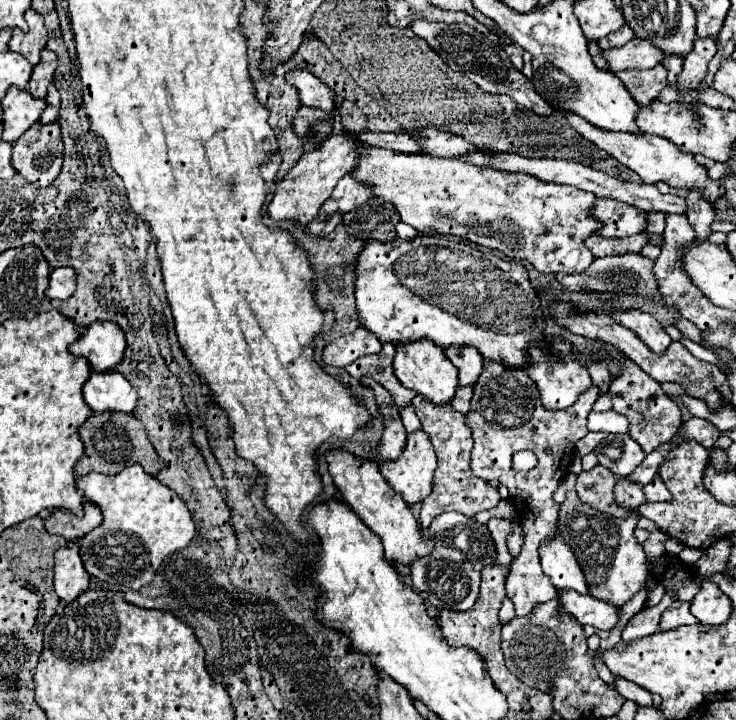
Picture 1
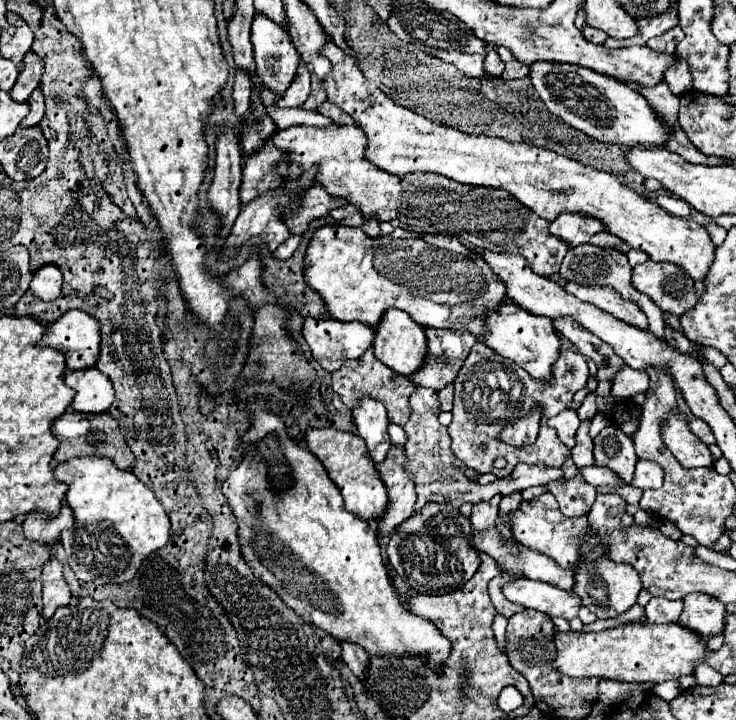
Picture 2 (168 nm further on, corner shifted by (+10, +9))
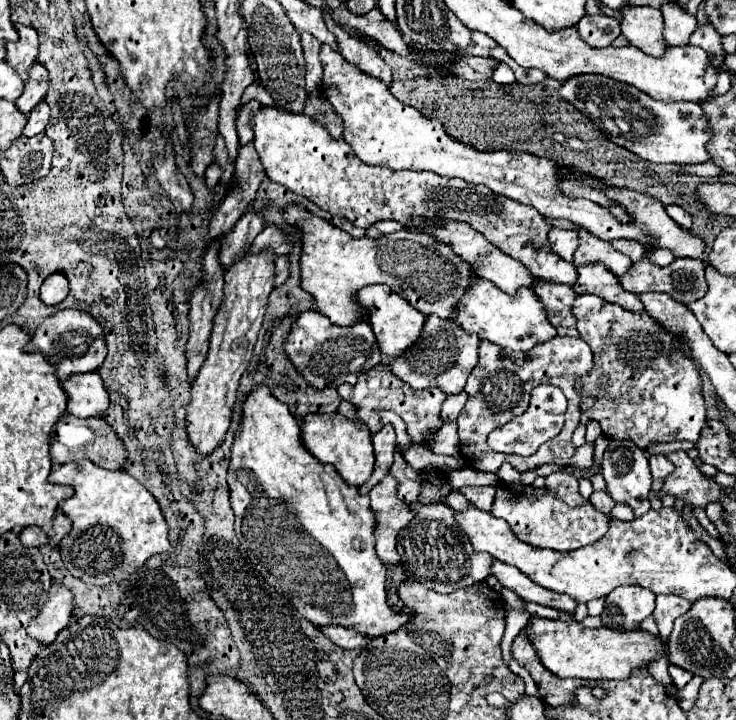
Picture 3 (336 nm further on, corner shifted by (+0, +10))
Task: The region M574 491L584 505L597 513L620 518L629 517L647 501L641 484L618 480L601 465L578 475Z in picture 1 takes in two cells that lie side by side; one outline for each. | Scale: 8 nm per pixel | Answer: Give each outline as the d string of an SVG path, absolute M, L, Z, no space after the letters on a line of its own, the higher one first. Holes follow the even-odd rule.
M597 465L592 470L583 471L578 475L574 491L584 505L590 506L597 513L620 518L629 517L632 512L624 511L614 500L614 489L617 481L617 477L610 470Z
M619 479L615 483L614 500L621 509L631 512L647 501L641 484L628 482L626 479Z

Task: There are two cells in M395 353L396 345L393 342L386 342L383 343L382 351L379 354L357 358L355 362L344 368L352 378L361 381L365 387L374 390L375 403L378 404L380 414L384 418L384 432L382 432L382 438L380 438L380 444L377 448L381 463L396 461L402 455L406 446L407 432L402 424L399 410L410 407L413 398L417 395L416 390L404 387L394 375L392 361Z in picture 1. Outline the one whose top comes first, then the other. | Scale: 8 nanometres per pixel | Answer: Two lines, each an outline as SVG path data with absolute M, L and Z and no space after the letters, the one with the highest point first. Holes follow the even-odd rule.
M386 342L383 343L382 351L379 354L357 358L344 370L356 380L361 381L362 377L370 377L377 382L377 385L385 388L392 396L393 406L399 411L410 407L417 393L416 390L404 387L394 375L392 361L395 353L396 345L393 342Z
M362 377L362 384L374 390L376 404L384 418L384 432L377 448L381 463L396 461L406 446L407 432L402 424L399 411L393 406L392 396L385 388L377 385L370 377Z

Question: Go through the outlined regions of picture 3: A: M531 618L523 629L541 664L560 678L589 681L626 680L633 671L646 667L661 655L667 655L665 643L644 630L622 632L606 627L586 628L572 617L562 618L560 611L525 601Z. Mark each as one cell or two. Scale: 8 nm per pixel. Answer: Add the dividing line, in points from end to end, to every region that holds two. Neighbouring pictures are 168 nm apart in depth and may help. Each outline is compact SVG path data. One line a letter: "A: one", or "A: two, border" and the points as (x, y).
A: two, border (531, 616), (537, 615), (550, 619), (561, 618)

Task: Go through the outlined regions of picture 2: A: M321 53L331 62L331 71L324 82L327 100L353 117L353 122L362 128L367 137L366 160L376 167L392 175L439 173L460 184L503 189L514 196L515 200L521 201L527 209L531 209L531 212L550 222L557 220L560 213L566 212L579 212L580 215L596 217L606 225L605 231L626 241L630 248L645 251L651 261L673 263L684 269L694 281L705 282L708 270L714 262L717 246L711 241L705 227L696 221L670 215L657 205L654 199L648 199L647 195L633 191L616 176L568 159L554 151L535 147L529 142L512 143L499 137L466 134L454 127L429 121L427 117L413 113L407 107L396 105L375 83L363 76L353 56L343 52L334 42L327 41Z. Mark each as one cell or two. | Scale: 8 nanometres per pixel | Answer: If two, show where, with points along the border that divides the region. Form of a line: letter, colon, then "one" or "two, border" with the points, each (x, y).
A: one

